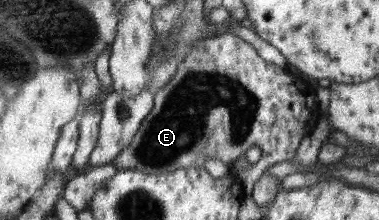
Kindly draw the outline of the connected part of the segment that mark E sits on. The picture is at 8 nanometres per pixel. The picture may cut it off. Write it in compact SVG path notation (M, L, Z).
M225 30L200 40L191 48L184 61L178 65L174 77L154 95L155 107L140 124L132 144L111 163L119 170L130 169L148 174L171 173L179 168L204 168L208 157L219 159L230 166L238 157L244 156L250 147L256 145L262 151L261 159L252 165L250 173L243 176L246 187L251 190L252 184L270 167L294 160L304 137L304 127L312 119L312 115L304 115L304 111L308 111L308 105L306 93L302 93L300 83L294 77L286 75L284 68L278 69L274 64L266 62L252 44Z

